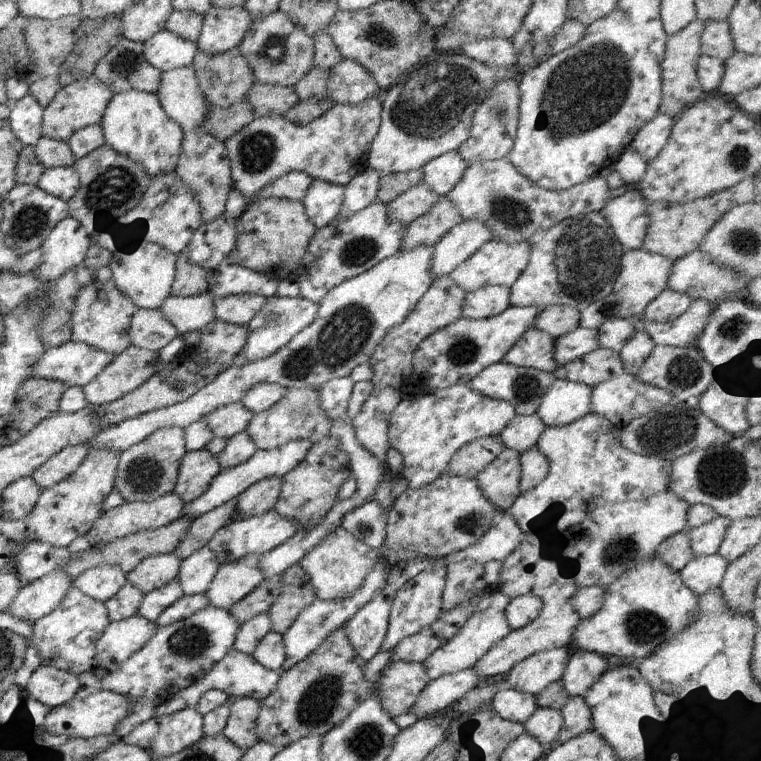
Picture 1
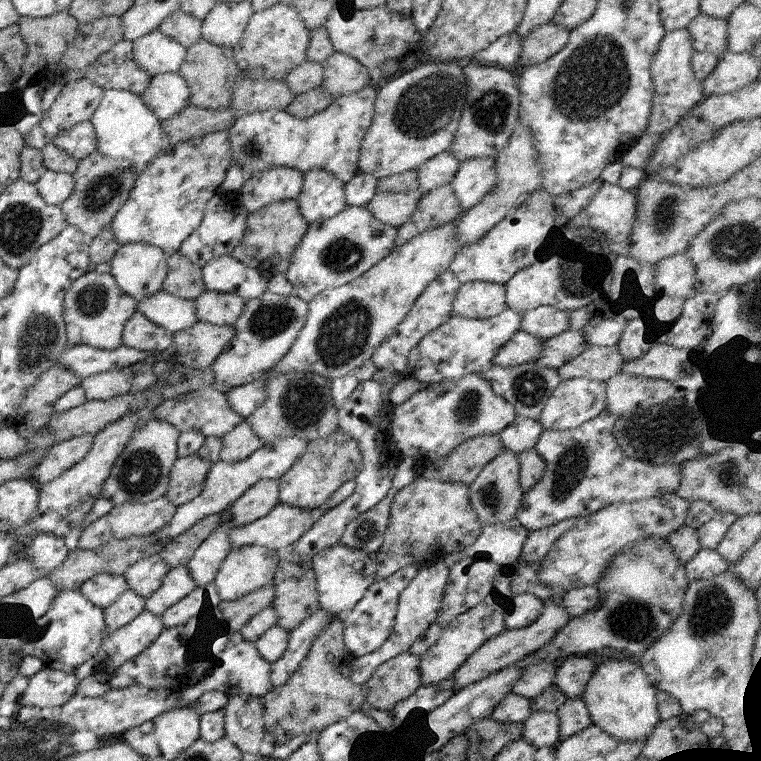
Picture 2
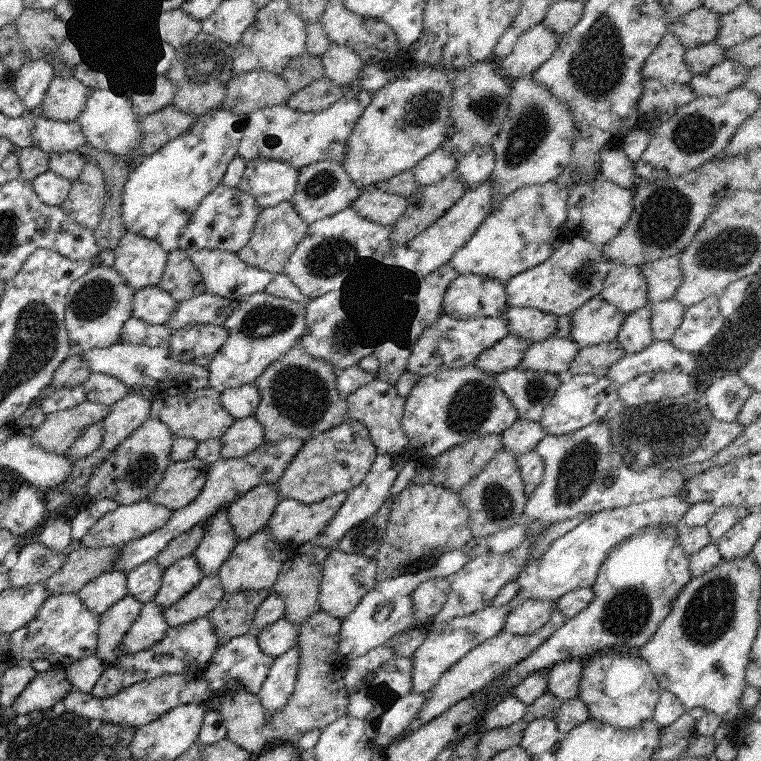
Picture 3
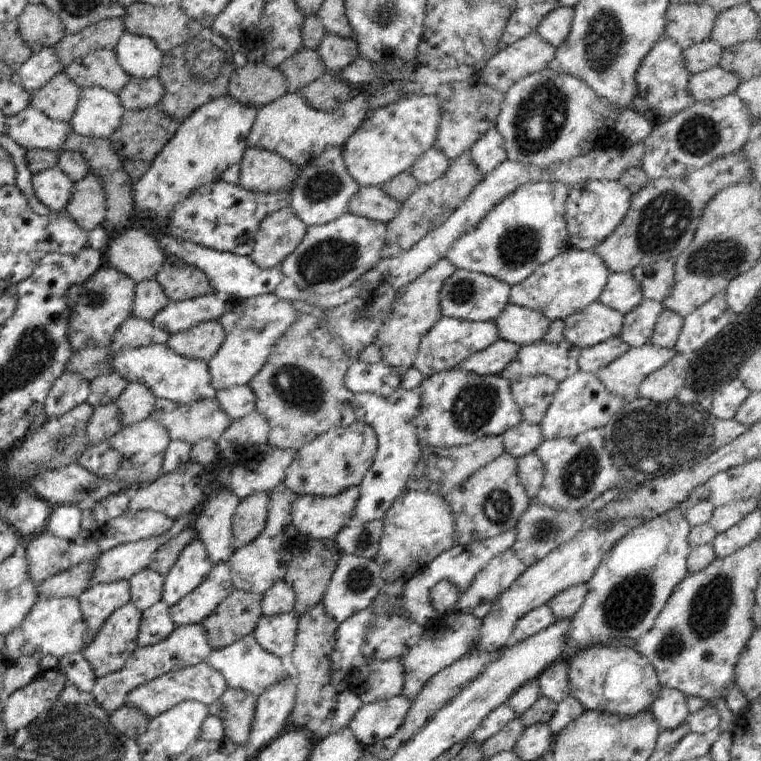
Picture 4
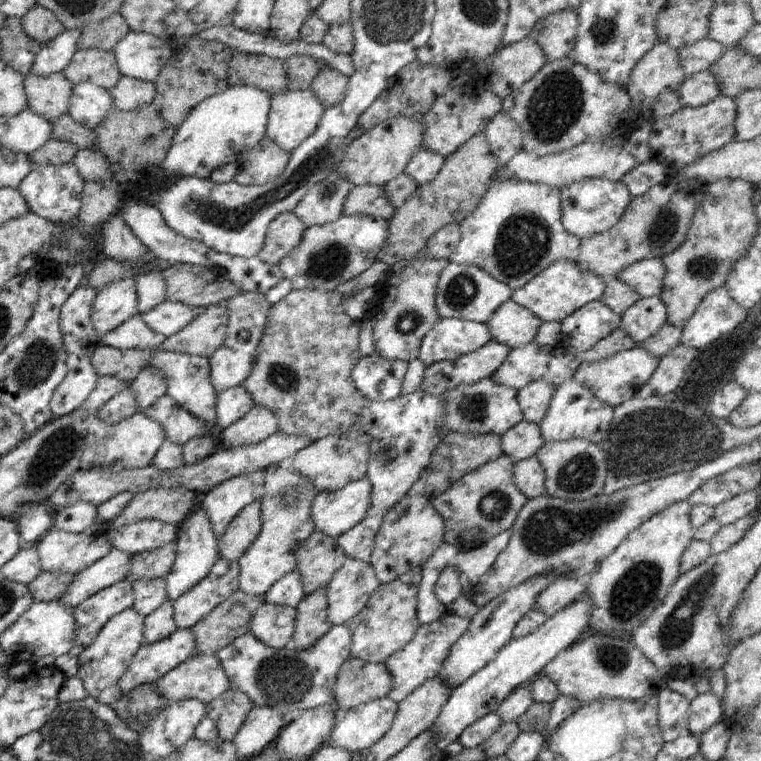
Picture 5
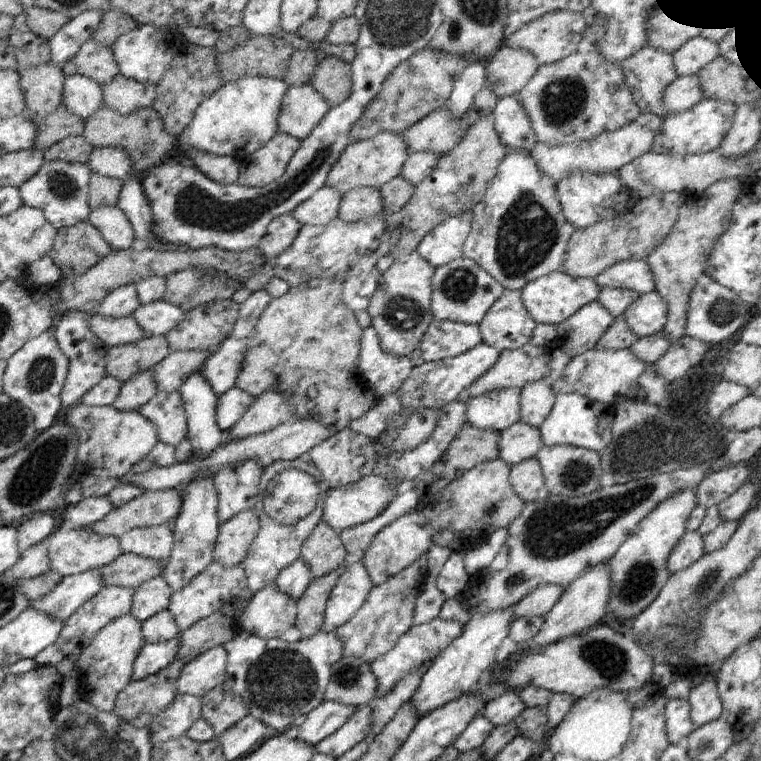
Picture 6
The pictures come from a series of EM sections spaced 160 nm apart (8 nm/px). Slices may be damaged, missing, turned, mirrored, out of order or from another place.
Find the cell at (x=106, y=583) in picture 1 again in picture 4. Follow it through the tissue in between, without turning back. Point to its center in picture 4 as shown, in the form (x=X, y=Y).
(x=98, y=604)

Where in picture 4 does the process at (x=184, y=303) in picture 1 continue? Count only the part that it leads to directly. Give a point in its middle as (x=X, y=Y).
(x=149, y=298)

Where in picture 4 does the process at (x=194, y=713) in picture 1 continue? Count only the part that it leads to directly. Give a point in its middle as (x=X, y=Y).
(x=167, y=736)

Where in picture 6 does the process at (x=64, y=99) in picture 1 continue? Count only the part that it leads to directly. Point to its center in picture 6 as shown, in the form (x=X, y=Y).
(x=43, y=86)

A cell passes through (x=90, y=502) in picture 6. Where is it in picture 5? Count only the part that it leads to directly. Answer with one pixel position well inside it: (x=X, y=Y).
(x=81, y=516)

